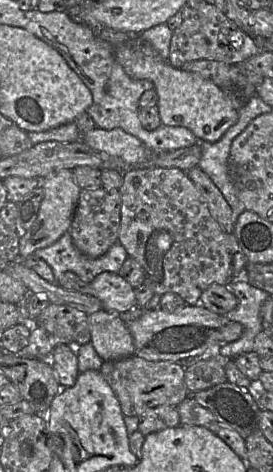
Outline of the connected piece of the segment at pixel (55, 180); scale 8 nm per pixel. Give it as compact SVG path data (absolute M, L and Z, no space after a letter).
M61 169L41 179L44 198L41 202L36 221L25 232L19 231L19 259L25 259L38 249L53 245L59 238L69 232L81 188L77 185L72 170Z

